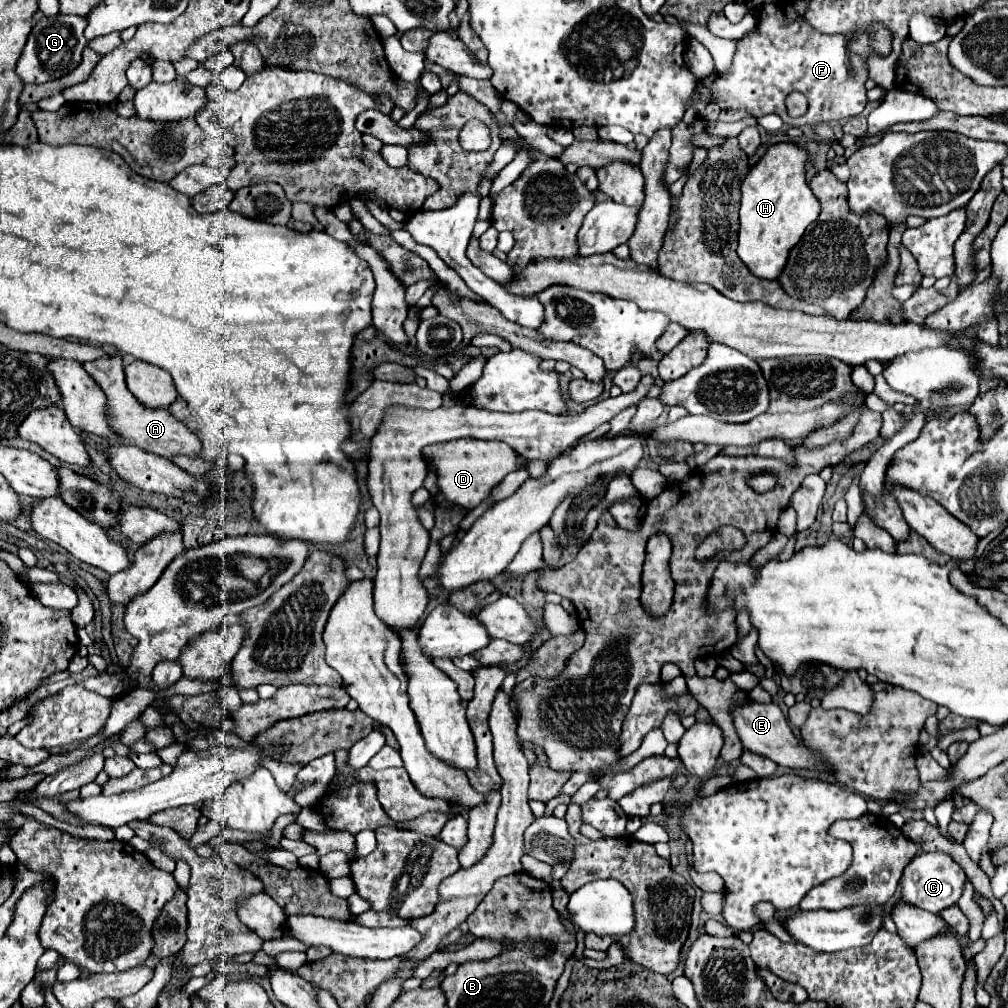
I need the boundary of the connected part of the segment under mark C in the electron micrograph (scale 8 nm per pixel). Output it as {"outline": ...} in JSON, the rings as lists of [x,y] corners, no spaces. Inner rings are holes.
{"outline":[[[920,853],[904,869],[900,899],[916,905],[920,909],[926,909],[930,913],[940,913],[942,909],[956,905],[956,901],[962,893],[964,879],[966,879],[966,875],[964,875],[962,867],[950,855],[946,855],[946,853]]]}

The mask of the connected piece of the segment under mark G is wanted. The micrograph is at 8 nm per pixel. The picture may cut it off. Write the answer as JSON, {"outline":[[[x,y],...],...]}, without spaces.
{"outline":[[[56,15],[56,17],[40,19],[32,27],[28,43],[18,59],[16,73],[20,75],[20,79],[24,83],[46,83],[74,71],[82,61],[82,51],[86,47],[86,39],[84,39],[86,25],[88,25],[88,17],[76,17],[76,15]]]}

